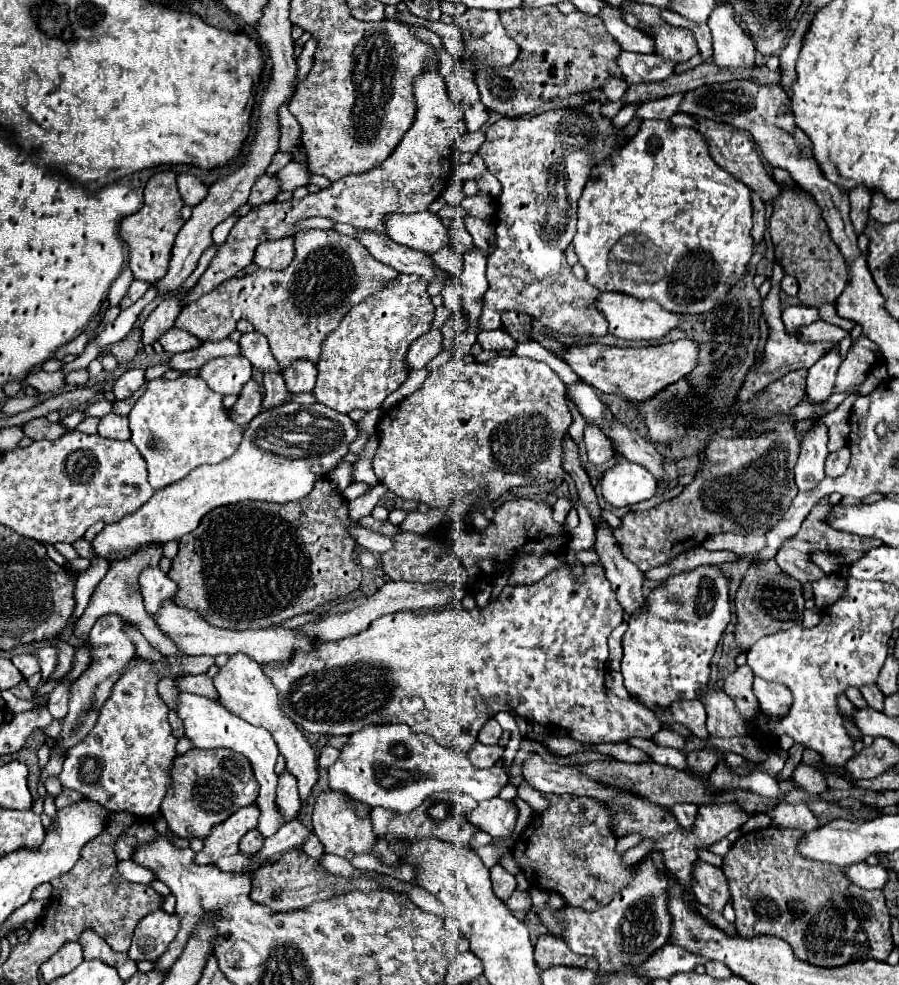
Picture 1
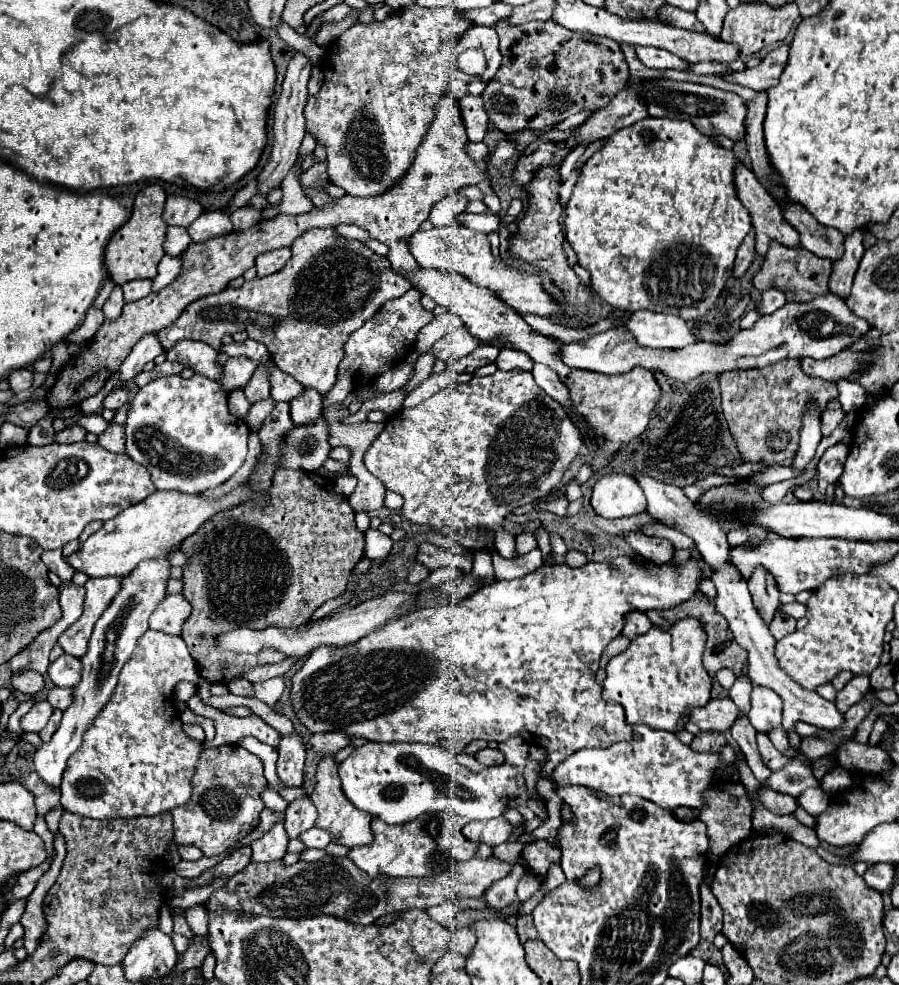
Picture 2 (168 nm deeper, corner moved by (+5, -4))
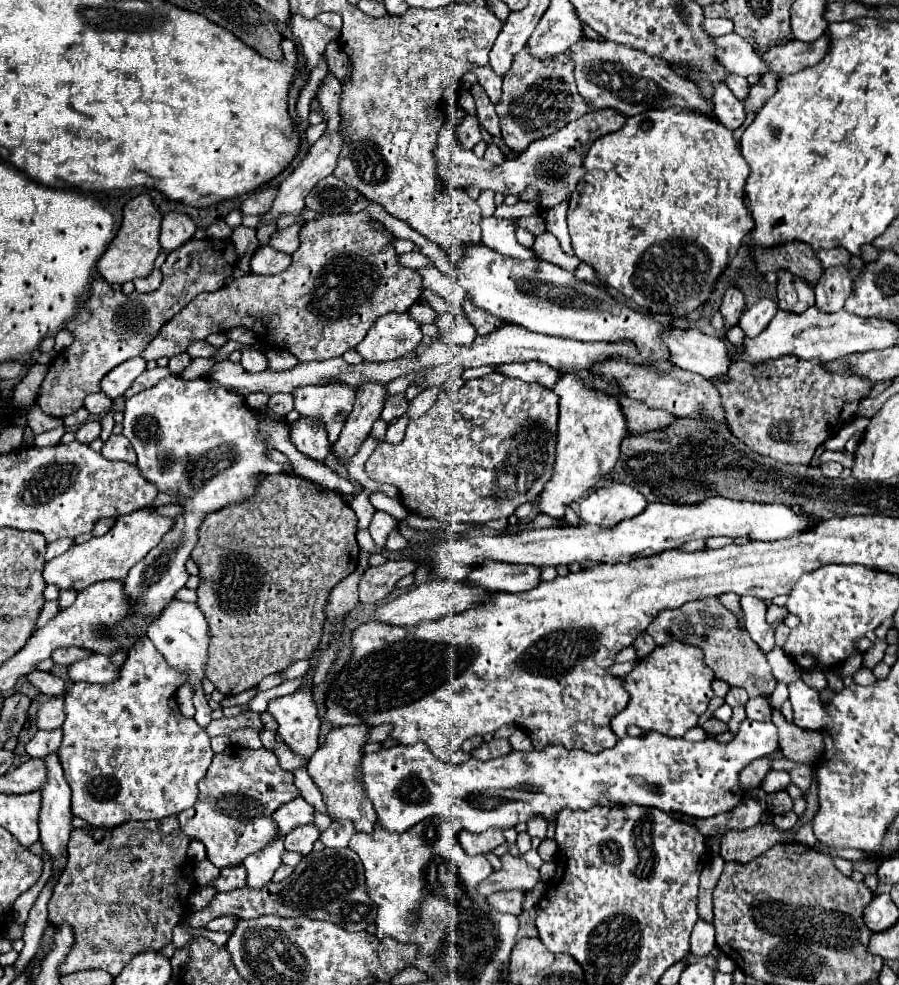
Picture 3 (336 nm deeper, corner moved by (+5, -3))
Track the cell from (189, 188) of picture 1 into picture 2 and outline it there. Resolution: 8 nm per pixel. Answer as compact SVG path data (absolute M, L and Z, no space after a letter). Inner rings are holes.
M169 195L165 203L163 219L167 225L189 227L201 213L203 213L203 207L195 199L185 195Z

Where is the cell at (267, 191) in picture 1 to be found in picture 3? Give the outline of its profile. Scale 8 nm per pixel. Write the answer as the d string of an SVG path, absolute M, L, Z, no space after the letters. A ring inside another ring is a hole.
M237 226L233 230L233 236L231 236L233 244L235 244L235 252L237 252L237 258L241 258L243 254L253 254L259 246L257 242L257 236L255 236L255 230L253 228L245 228L245 226Z

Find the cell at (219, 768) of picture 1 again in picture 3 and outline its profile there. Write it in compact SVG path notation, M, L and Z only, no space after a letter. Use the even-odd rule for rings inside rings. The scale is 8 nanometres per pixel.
M227 746L221 754L213 756L213 762L207 770L207 776L199 782L199 796L197 802L179 814L181 830L195 838L201 840L207 848L207 858L217 866L217 868L231 868L237 864L243 864L243 858L249 854L255 854L263 850L263 846L269 846L279 834L279 828L275 826L273 812L283 806L285 802L291 802L299 796L299 790L293 784L293 774L281 770L277 756L265 748L259 750L249 750L249 748L237 748L237 746Z

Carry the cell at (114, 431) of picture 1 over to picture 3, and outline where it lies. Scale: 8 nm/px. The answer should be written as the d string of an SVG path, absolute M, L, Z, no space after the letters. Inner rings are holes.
M117 434L117 436L111 436L105 444L103 444L103 450L101 454L109 460L117 460L117 462L129 462L129 464L135 464L135 450L131 448L131 444L127 442L127 438L123 434Z

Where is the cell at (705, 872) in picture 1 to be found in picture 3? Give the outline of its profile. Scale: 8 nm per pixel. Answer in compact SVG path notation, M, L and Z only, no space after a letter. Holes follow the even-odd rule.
M697 922L691 932L691 954L707 956L715 948L715 928L705 922Z

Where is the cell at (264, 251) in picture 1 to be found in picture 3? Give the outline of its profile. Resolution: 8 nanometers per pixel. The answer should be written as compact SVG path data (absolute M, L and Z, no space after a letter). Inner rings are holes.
M271 246L259 248L251 258L251 270L255 274L279 274L291 264L291 256Z

